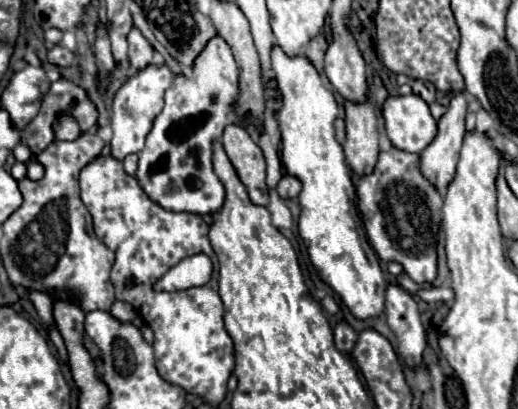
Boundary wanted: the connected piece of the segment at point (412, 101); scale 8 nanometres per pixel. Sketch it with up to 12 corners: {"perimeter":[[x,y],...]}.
{"perimeter":[[419,95],[387,97],[391,143],[421,153],[437,133]]}

